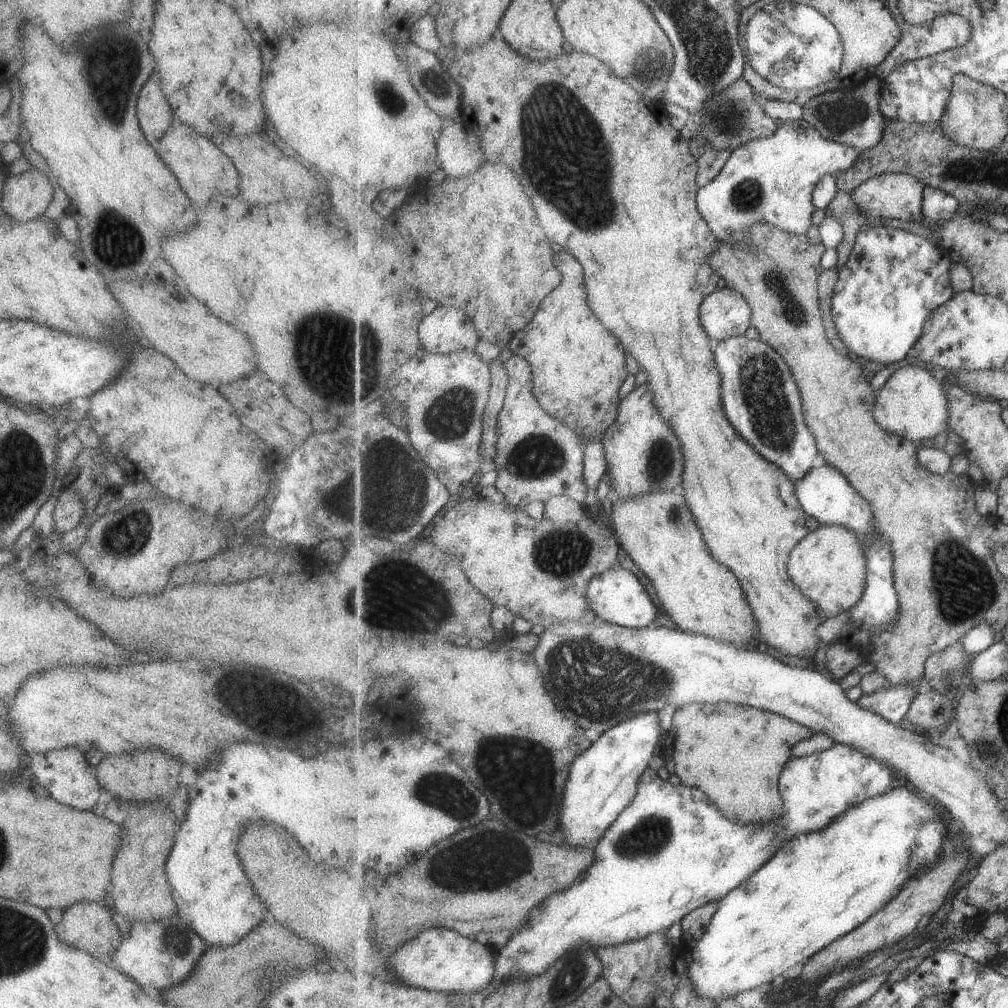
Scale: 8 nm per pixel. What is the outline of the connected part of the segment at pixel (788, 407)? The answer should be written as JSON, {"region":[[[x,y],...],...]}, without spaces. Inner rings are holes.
{"region":[[[745,335],[716,344],[714,355],[723,377],[723,404],[725,404],[727,416],[733,422],[733,426],[737,428],[737,432],[741,432],[741,436],[749,444],[753,444],[753,448],[757,448],[756,451],[763,458],[769,460],[770,463],[775,463],[794,481],[799,482],[812,469],[811,466],[813,466],[813,460],[815,460],[819,448],[817,448],[815,436],[809,432],[809,426],[805,424],[803,401],[801,392],[799,392],[800,385],[797,384],[788,361],[772,344],[763,339],[747,338]]]}

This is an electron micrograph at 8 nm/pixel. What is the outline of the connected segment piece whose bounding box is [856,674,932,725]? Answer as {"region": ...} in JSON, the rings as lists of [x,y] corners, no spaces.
{"region":[[[926,674],[923,675],[916,683],[909,681],[908,683],[903,684],[886,684],[886,686],[877,689],[871,693],[863,693],[861,697],[856,701],[857,704],[860,704],[861,708],[876,712],[881,716],[884,716],[887,720],[890,720],[893,724],[898,725],[903,718],[906,718],[908,710],[912,707],[912,702],[917,698],[921,692],[921,686],[927,682],[930,687],[932,685],[928,682]]]}

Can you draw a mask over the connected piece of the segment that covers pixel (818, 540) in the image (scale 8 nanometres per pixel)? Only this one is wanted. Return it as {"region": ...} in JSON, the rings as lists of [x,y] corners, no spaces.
{"region":[[[820,525],[793,550],[789,558],[789,574],[825,618],[849,611],[860,603],[868,580],[868,558],[864,540],[858,532],[841,525]]]}

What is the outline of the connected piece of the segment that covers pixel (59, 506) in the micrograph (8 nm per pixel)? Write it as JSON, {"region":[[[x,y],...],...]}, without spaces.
{"region":[[[62,488],[52,511],[53,532],[59,535],[69,532],[80,523],[84,514],[83,504],[78,499],[78,495]]]}

